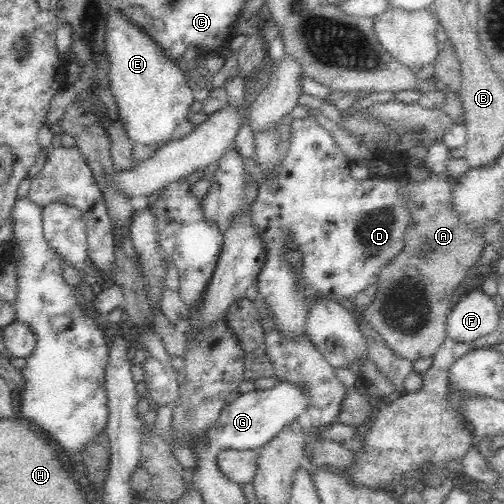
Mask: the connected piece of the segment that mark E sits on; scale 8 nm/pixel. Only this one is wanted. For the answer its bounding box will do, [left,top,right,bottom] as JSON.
[106,8,194,147]

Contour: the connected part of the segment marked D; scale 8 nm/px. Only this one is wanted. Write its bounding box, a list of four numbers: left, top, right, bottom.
[247,117,411,337]

